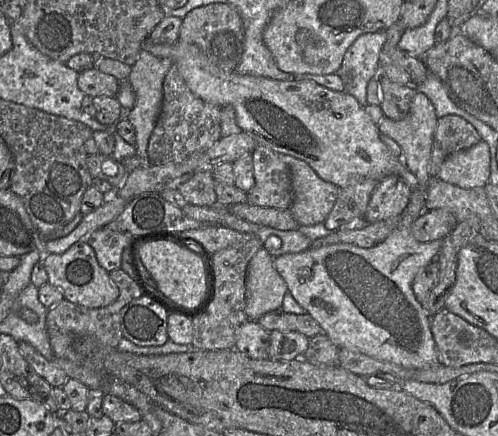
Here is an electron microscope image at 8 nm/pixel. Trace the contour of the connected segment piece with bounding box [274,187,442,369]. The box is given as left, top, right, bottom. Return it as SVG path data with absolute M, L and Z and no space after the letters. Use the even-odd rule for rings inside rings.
M413 188L410 201L399 216L395 229L380 244L360 248L352 244L333 244L308 248L274 258L279 275L297 303L321 326L331 342L339 349L348 349L407 369L430 368L438 363L437 350L431 332L430 316L416 299L412 284L419 271L435 260L442 240L419 243L412 236L411 227L424 211L425 190Z

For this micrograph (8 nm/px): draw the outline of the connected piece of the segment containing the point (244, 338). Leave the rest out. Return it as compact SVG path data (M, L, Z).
M247 321L240 329L235 349L253 359L268 359L270 332L257 321Z

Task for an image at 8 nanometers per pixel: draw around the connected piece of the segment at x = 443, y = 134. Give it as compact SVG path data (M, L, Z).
M457 115L438 118L428 169L430 177L438 177L441 165L449 155L468 149L480 141L478 131L464 118Z

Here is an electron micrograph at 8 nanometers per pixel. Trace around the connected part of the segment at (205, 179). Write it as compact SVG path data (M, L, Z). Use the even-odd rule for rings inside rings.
M212 171L197 172L178 188L189 204L211 207L218 204Z

